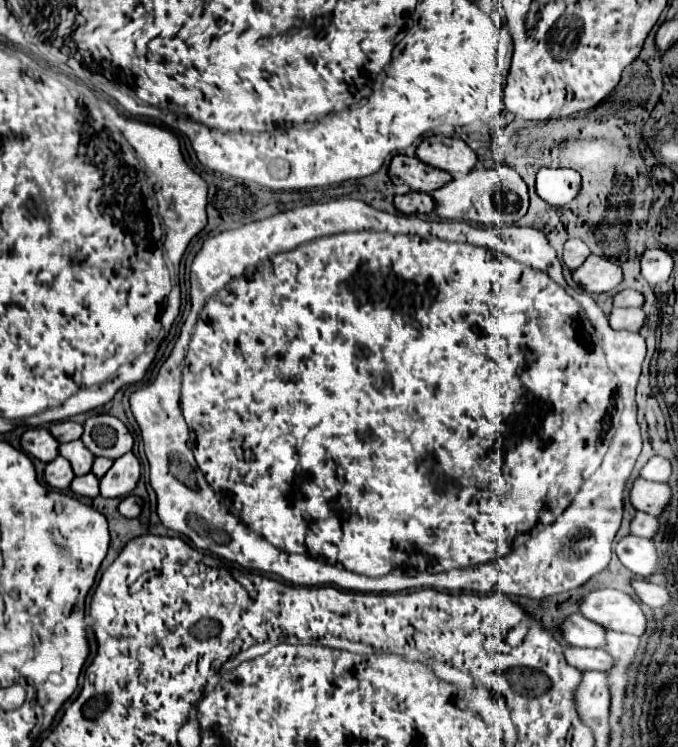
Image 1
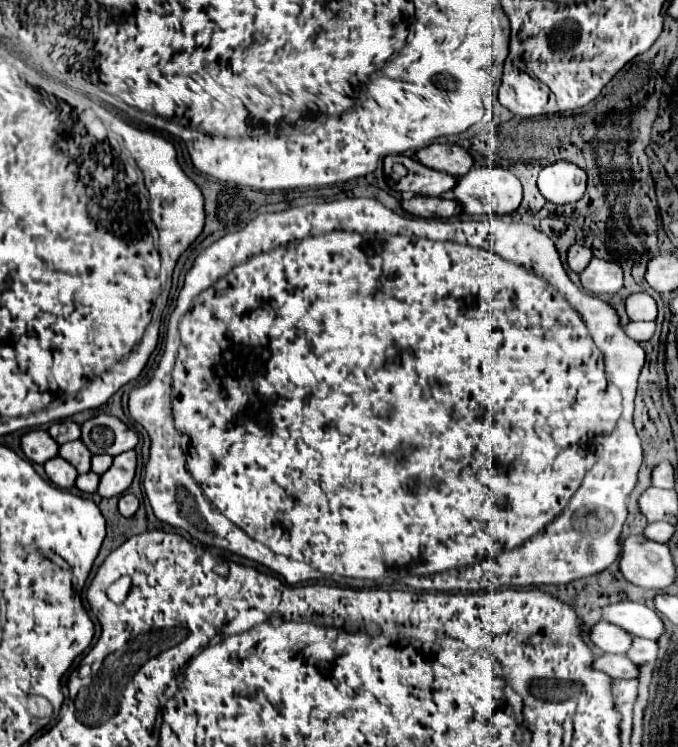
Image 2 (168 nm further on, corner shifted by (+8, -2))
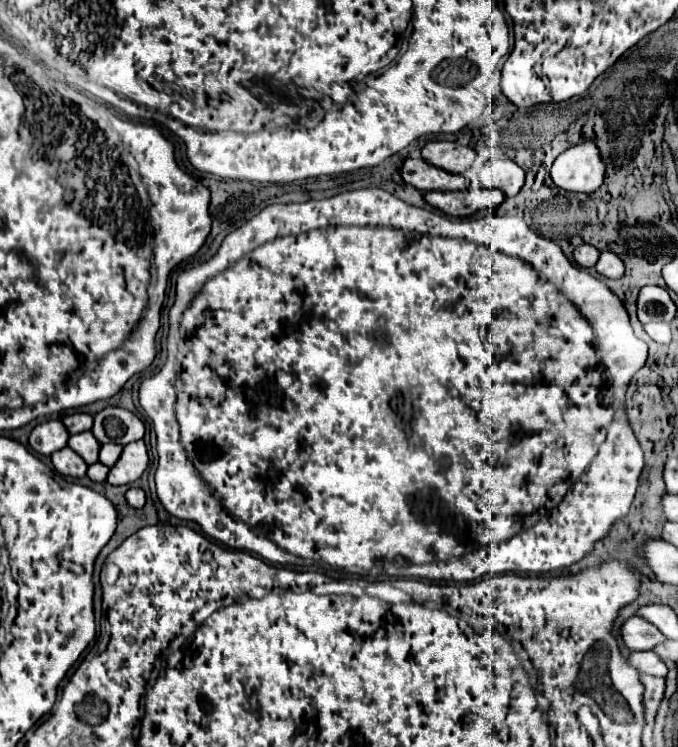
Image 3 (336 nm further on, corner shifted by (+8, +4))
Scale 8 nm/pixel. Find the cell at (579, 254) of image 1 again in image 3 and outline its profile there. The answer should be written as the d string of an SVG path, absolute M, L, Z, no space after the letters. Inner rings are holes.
M579 245L573 251L573 257L575 257L575 261L577 261L579 267L587 269L587 267L593 267L595 261L599 259L599 251L593 245Z

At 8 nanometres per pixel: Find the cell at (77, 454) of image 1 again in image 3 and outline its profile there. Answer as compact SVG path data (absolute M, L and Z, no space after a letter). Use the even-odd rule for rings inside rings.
M83 431L83 433L77 433L77 435L71 435L69 437L69 443L67 443L87 465L95 463L97 461L97 455L99 455L99 443L95 441L93 433L91 431Z

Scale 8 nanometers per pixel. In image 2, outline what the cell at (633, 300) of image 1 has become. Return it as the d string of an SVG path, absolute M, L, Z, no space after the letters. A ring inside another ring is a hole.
M635 293L627 297L627 313L631 321L655 321L657 319L657 303L647 293Z

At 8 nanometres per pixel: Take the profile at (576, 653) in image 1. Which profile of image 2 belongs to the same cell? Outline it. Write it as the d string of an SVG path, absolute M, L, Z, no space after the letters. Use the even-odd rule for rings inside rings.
M601 655L595 659L593 667L615 679L637 679L639 677L639 665L635 665L627 655Z

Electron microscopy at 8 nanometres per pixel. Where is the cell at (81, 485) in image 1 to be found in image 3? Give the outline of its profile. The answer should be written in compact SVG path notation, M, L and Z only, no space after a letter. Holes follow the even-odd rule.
M93 463L93 465L89 465L89 469L87 469L87 477L89 477L91 481L103 483L105 477L107 477L107 471L109 471L109 467L105 467L103 463Z

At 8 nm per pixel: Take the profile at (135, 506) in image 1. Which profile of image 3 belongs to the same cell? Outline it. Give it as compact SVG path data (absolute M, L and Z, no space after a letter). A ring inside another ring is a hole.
M131 487L127 493L125 493L125 499L131 507L143 507L145 505L145 493L139 489L139 487Z

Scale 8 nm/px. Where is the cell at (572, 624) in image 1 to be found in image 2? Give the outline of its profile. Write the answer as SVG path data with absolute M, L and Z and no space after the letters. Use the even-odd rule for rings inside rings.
M599 621L593 629L591 629L591 641L603 649L605 653L627 653L631 649L633 643L633 635L629 635L627 631L623 631L617 625L611 625L607 621Z

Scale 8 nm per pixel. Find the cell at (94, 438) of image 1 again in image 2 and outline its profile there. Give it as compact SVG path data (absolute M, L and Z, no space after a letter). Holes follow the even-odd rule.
M97 415L81 425L81 439L93 455L119 455L133 449L139 441L137 433L113 415Z

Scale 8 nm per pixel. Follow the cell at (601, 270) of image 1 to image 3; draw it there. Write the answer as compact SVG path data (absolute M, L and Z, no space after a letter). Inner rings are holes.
M603 251L597 259L595 271L607 279L621 279L625 273L625 267L623 267L623 261L615 253Z

